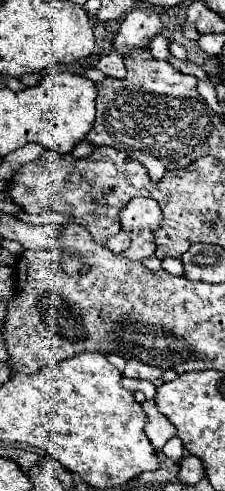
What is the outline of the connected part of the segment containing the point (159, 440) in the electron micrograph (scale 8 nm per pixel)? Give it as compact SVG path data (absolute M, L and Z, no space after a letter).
M146 400L142 404L144 412L146 412L146 418L148 418L148 424L144 426L144 432L146 436L150 438L152 446L156 450L162 450L162 446L176 436L176 426L172 426L168 422L168 418L164 418L164 414L160 414L160 410L156 408L156 402L154 400Z

